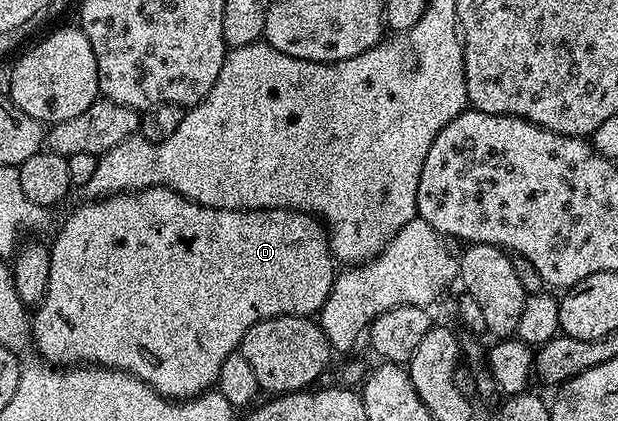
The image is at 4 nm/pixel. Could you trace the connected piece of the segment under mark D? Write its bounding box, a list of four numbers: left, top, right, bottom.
[32,189,336,401]

